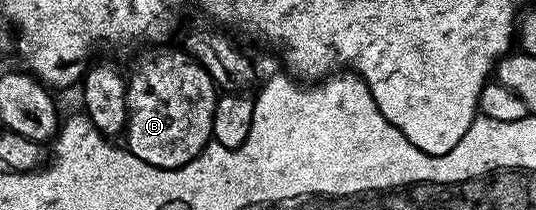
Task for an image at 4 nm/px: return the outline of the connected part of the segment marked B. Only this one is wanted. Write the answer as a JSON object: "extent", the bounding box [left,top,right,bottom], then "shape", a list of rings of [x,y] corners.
{"extent":[126,49,218,170],"shape":[[[183,49],[152,50],[136,62],[126,78],[128,124],[126,148],[138,160],[177,170],[194,160],[212,141],[218,87],[206,68]]]}

